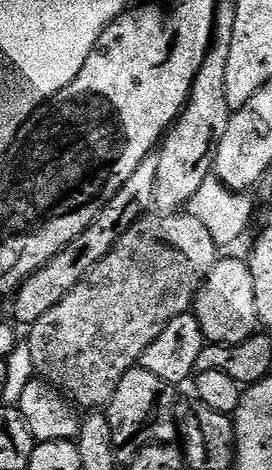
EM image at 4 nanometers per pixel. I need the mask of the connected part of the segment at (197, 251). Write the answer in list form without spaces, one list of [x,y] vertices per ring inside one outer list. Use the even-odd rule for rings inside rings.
[[[149,212],[145,214],[114,244],[111,252],[93,268],[92,273],[88,275],[85,281],[78,283],[66,296],[62,296],[62,300],[58,300],[58,304],[54,304],[54,308],[50,308],[50,312],[46,312],[46,316],[42,316],[42,320],[35,322],[27,331],[28,346],[26,346],[26,352],[32,361],[33,371],[45,382],[55,386],[65,398],[71,400],[77,407],[107,407],[118,388],[118,382],[122,380],[122,376],[126,376],[126,372],[137,369],[142,352],[146,352],[146,348],[150,348],[153,340],[162,333],[162,328],[166,328],[166,324],[170,324],[170,320],[174,320],[174,316],[182,316],[193,309],[196,293],[200,291],[202,284],[210,276],[210,272],[216,266],[217,261],[218,247],[214,236],[210,236],[210,232],[206,230],[206,224],[202,224],[202,220],[198,220],[191,212],[174,214]]]

